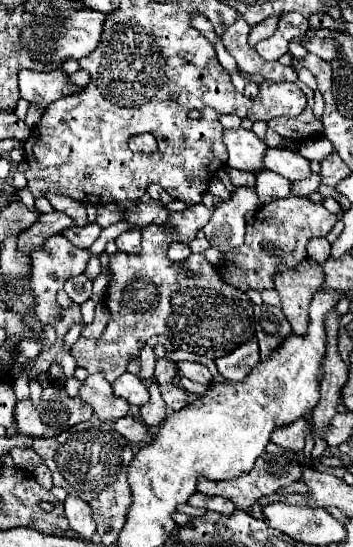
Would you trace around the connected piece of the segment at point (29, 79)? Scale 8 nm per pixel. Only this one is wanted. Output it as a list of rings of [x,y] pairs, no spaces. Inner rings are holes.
[[[55,69],[53,73],[37,73],[37,71],[21,71],[19,73],[19,89],[21,97],[41,111],[57,101],[61,95],[75,95],[81,91],[79,85],[71,83],[69,75],[63,69]]]

